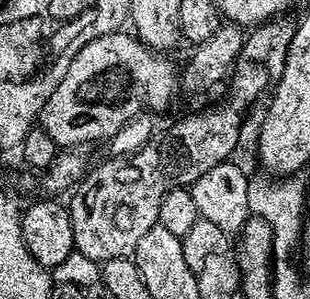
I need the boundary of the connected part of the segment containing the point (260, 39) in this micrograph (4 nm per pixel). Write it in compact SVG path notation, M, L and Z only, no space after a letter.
M289 16L270 18L269 21L252 27L244 35L242 50L233 62L232 71L227 78L229 95L222 102L215 103L210 110L205 110L202 114L189 114L186 118L171 123L166 130L161 130L154 138L147 139L130 158L113 158L110 162L101 162L94 170L92 167L86 173L72 191L73 199L68 199L67 202L71 216L73 248L78 255L82 254L87 261L94 264L115 260L115 256L132 256L139 240L143 240L143 235L157 225L159 204L163 204L163 196L167 196L167 192L189 188L199 176L220 162L228 162L234 157L233 149L241 138L241 117L244 116L245 109L264 90L272 91L283 76L294 29L294 19L289 19Z

